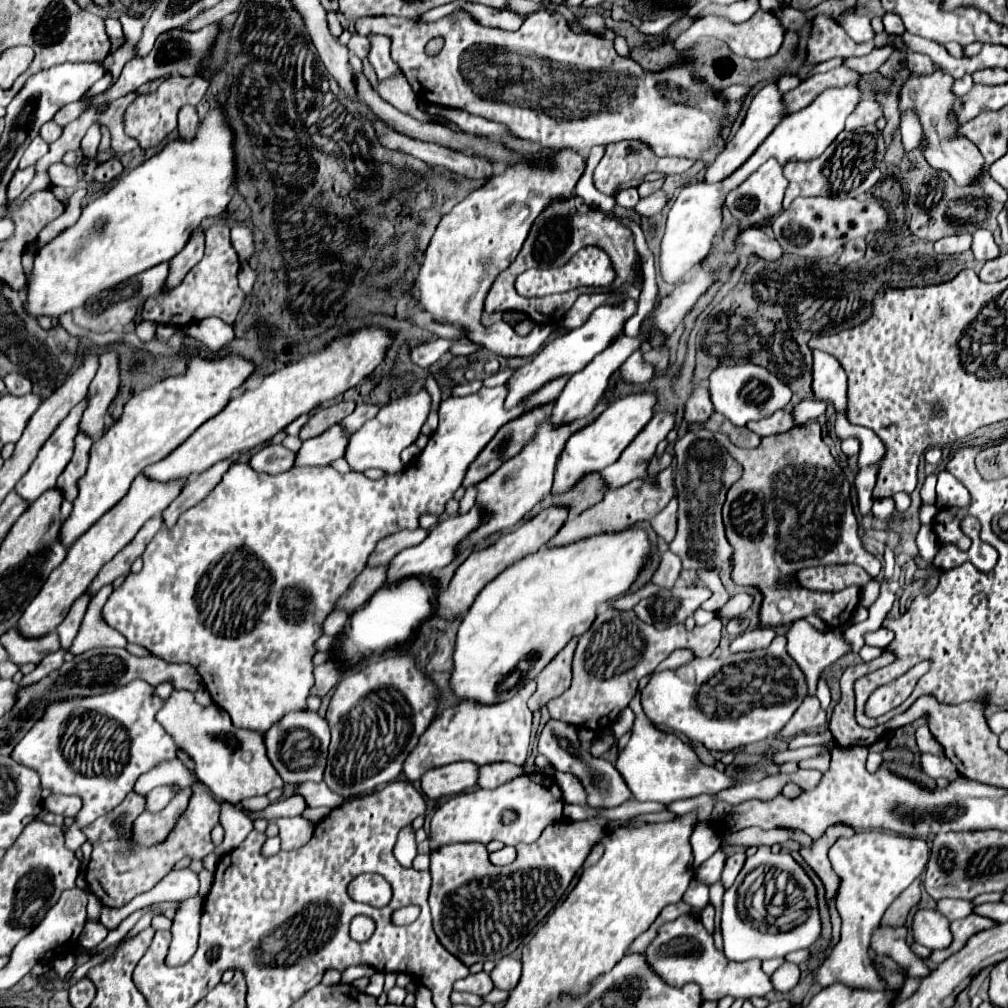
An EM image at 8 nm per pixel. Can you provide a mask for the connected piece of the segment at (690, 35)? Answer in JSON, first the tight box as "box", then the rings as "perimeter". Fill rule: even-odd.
{"box":[681,9,785,60],"perimeter":[[[759,9],[749,20],[743,23],[735,24],[725,20],[725,18],[715,14],[709,14],[699,18],[687,32],[681,34],[681,40],[695,40],[699,36],[714,36],[727,42],[729,48],[739,54],[739,56],[745,58],[753,58],[753,60],[759,60],[759,58],[767,58],[775,55],[781,47],[785,36],[785,28],[781,26],[779,18],[773,14],[773,12],[763,12]]]}

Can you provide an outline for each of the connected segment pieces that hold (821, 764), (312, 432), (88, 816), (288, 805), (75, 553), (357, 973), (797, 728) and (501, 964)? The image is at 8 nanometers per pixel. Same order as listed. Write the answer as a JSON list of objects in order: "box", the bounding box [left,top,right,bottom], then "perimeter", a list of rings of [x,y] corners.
[{"box":[799,754,829,772],"perimeter":[[[823,754],[823,756],[815,756],[815,758],[801,760],[801,762],[799,762],[799,768],[815,768],[815,770],[825,772],[825,770],[829,768],[829,754]]]},{"box":[299,400,355,442],"perimeter":[[[351,400],[339,402],[339,404],[333,404],[333,406],[329,406],[329,408],[317,410],[317,412],[307,420],[307,424],[301,428],[299,438],[305,442],[305,440],[309,440],[309,438],[319,436],[321,432],[329,430],[329,428],[331,428],[333,424],[337,424],[339,420],[343,420],[345,416],[349,416],[353,410],[355,410],[355,402],[351,402]]]},{"box":[11,680,177,852],"perimeter":[[[133,680],[125,688],[105,692],[101,696],[73,696],[55,700],[47,704],[43,716],[35,720],[27,736],[15,744],[11,758],[39,772],[43,788],[49,788],[53,794],[77,794],[83,798],[81,814],[65,834],[65,846],[71,852],[77,852],[87,840],[81,828],[91,824],[95,818],[111,812],[115,806],[119,806],[125,800],[125,796],[133,790],[135,780],[143,772],[151,770],[163,760],[177,758],[173,736],[169,736],[169,732],[165,732],[165,728],[155,718],[157,712],[163,708],[163,704],[165,700],[155,694],[155,686],[145,684],[145,680]]]},{"box":[242,795,307,821],"perimeter":[[[293,795],[277,803],[271,803],[260,812],[253,812],[244,807],[242,807],[242,812],[252,820],[265,818],[268,821],[273,821],[282,817],[300,816],[306,807],[307,804],[302,796]]]},{"box":[17,474,183,640],"perimeter":[[[143,474],[137,476],[137,480],[133,480],[133,488],[129,488],[129,492],[93,528],[89,528],[89,532],[85,532],[69,548],[63,564],[59,568],[55,568],[51,572],[51,576],[45,580],[39,594],[31,600],[31,604],[27,606],[23,616],[19,618],[19,624],[17,624],[19,634],[23,638],[35,640],[39,636],[53,632],[63,622],[63,618],[67,616],[71,604],[81,594],[85,594],[87,586],[97,576],[101,566],[107,564],[123,546],[127,546],[133,540],[133,536],[137,534],[137,530],[149,518],[161,514],[175,500],[175,496],[177,496],[177,492],[181,492],[181,488],[183,488],[183,480],[175,480],[175,484],[157,484],[155,480],[149,480]]]},{"box":[341,968,376,984],"perimeter":[[[347,968],[341,976],[341,982],[350,984],[359,978],[370,977],[370,972],[376,972],[376,970],[374,968]]]},{"box":[781,696,829,738],"perimeter":[[[809,696],[801,702],[801,706],[797,708],[797,712],[793,714],[793,718],[789,720],[789,724],[781,730],[781,736],[783,738],[789,738],[789,736],[795,736],[799,732],[807,732],[807,730],[817,730],[817,728],[823,728],[827,726],[829,720],[827,720],[827,714],[825,710],[821,708],[819,700],[815,696]]]},{"box":[491,956,521,992],"perimeter":[[[513,956],[501,958],[491,972],[491,980],[493,980],[495,988],[507,990],[507,992],[511,992],[517,986],[519,978],[521,978],[521,960],[517,960]]]}]

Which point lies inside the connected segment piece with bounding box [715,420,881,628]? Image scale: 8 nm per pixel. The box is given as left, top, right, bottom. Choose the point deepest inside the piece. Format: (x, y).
(791, 509)

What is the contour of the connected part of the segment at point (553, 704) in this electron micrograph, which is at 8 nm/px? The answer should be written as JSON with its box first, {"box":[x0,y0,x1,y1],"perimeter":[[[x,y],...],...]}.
{"box":[547,606,721,732],"perimeter":[[[605,606],[595,618],[593,626],[579,638],[573,658],[571,686],[561,696],[549,700],[547,710],[553,718],[565,720],[573,726],[591,728],[595,732],[607,728],[629,704],[643,676],[651,674],[677,648],[691,648],[697,658],[711,656],[719,646],[721,628],[721,620],[713,618],[709,624],[701,628],[695,626],[691,632],[687,632],[683,624],[657,630],[655,626],[641,622],[633,610],[623,612],[613,606]]]}

